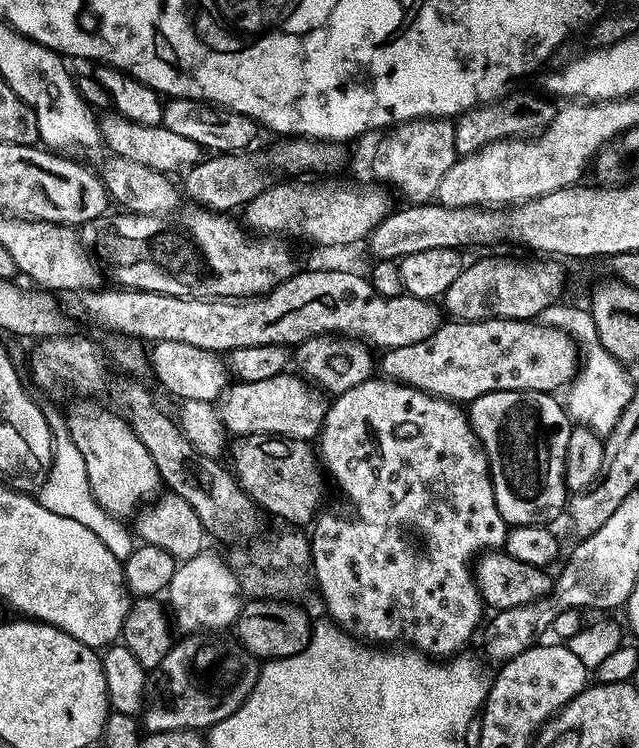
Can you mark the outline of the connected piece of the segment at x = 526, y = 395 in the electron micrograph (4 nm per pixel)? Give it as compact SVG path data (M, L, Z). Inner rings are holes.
M502 390L482 394L467 405L468 420L488 459L498 510L510 526L547 525L569 503L564 467L566 442L570 442L574 424L556 398L551 392Z

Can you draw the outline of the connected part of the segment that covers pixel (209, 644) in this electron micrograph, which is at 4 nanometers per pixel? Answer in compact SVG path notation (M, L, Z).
M188 634L177 639L172 649L164 655L162 662L151 669L146 680L142 724L148 732L169 732L170 730L207 730L213 728L222 718L230 718L242 702L254 690L256 679L260 673L260 664L235 639L228 640L224 634Z

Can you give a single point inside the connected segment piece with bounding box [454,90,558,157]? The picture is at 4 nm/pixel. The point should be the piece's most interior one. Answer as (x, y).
(521, 114)

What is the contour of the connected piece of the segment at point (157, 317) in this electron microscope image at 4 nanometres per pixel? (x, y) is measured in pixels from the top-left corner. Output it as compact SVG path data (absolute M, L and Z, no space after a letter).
M311 270L297 271L295 276L291 276L289 280L284 280L277 288L273 288L271 292L265 292L263 296L253 296L251 298L193 298L191 296L171 296L165 292L138 292L135 290L115 290L116 292L104 292L105 290L85 290L69 295L66 300L66 312L69 317L77 316L80 320L89 320L92 324L97 324L100 328L109 328L109 333L119 334L121 336L131 336L139 338L144 342L155 342L165 340L166 342L190 342L190 346L198 346L202 350L210 350L227 354L241 348L242 346L266 346L267 344L287 344L295 346L300 344L306 338L314 338L315 336L327 336L329 334L339 334L342 336L350 336L359 338L369 345L375 346L380 350L389 348L397 348L398 346L411 346L414 342L422 342L422 338L430 338L430 334L434 334L434 330L438 330L442 323L442 308L439 303L431 300L423 300L422 298L414 298L413 296L403 294L396 297L384 297L376 292L372 285L371 279L365 278L360 272L340 273L340 272L315 272Z

